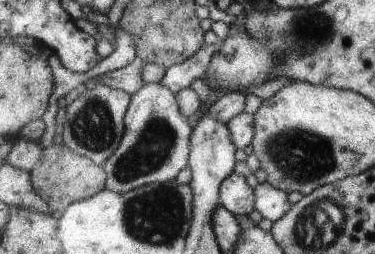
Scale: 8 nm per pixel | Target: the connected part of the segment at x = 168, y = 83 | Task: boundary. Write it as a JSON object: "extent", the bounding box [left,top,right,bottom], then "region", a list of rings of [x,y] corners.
{"extent":[160,40,220,95],"region":[[[220,40],[218,43],[204,45],[196,56],[167,69],[160,82],[165,87],[170,87],[175,95],[181,90],[190,88],[194,80],[198,80],[198,78],[203,80],[210,68],[213,56],[220,50],[220,47]]]}

